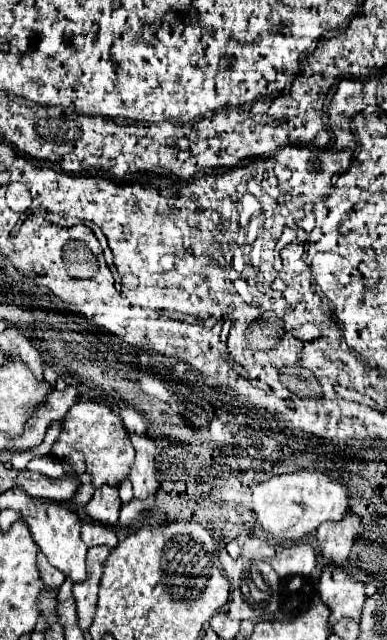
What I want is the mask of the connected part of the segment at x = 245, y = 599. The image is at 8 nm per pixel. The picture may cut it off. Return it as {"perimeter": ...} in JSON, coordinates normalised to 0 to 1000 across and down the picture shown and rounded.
{"perimeter":[[[581,856],[566,859],[566,878],[576,897],[597,906],[597,944],[592,966],[607,969],[695,969],[721,953],[721,900],[680,875],[602,875]]]}

